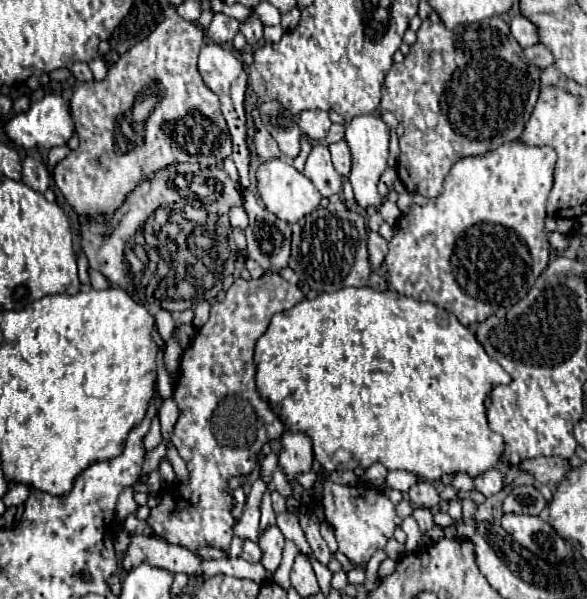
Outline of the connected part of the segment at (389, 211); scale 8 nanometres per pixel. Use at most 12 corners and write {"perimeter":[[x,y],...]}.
{"perimeter":[[386,200],[380,206],[382,218],[394,226],[400,218],[396,202]]}

